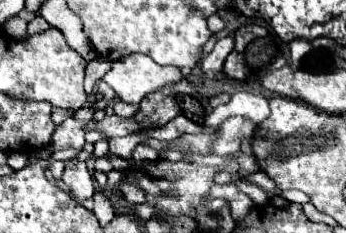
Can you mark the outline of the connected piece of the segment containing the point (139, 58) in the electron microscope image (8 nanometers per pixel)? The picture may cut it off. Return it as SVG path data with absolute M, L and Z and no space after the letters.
M130 54L112 62L110 72L104 76L104 82L114 88L122 102L128 104L138 104L146 94L178 80L182 80L180 68L160 66L146 54Z

